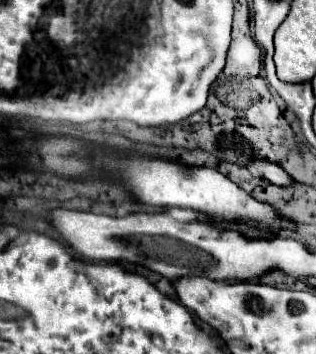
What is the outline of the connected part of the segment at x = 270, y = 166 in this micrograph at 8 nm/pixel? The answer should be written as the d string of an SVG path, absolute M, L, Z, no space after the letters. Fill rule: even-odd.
M258 161L254 165L250 165L250 171L256 175L266 177L268 181L274 181L276 185L290 185L294 183L294 179L290 179L290 175L286 175L278 165L274 163L266 163L266 161Z

